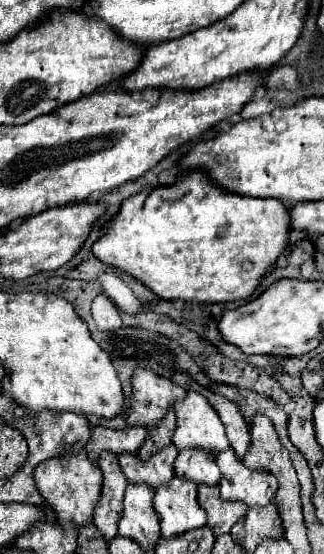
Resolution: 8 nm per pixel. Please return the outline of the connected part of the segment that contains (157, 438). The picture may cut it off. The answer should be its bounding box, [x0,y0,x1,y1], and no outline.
[140,410,176,460]

